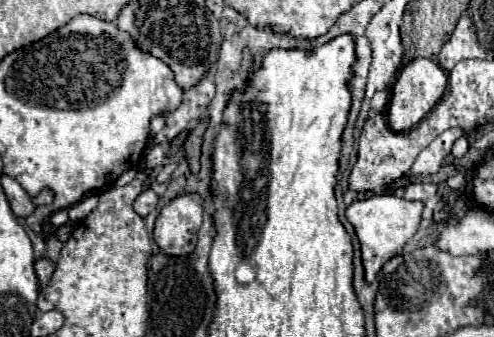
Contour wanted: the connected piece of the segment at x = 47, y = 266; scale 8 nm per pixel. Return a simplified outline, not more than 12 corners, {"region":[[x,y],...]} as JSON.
{"region":[[47,258],[35,262],[39,288],[51,280],[55,266]]}

